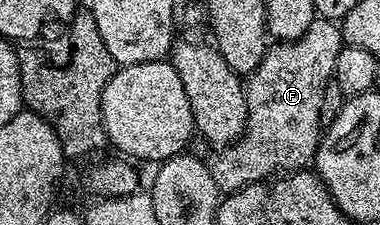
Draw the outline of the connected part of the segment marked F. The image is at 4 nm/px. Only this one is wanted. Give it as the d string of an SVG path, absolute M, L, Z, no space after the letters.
M318 18L306 30L302 38L291 42L276 42L264 53L262 62L246 77L244 97L248 105L248 121L244 133L227 148L221 148L210 160L212 177L217 189L225 193L244 188L247 184L267 182L281 174L298 172L307 169L316 159L316 147L320 145L322 125L320 107L329 80L332 79L334 62L342 47L342 32L333 21Z

